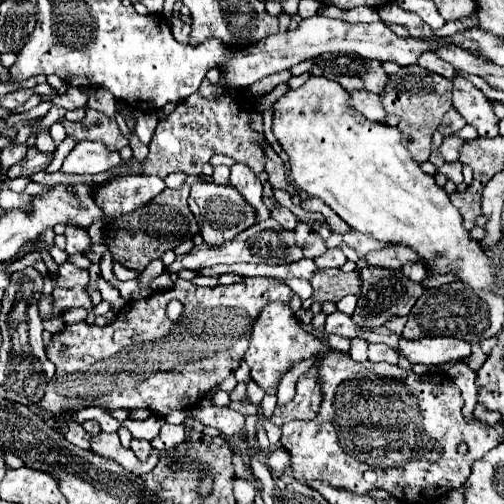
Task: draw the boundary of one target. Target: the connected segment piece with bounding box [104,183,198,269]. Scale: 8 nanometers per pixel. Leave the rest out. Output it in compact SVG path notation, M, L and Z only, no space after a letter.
M186 183L174 191L164 189L158 197L142 205L138 211L122 215L116 221L108 221L104 241L110 247L114 261L128 269L138 269L138 263L150 263L154 259L160 259L172 247L168 237L160 233L198 233L198 223L188 207L188 191L190 187Z

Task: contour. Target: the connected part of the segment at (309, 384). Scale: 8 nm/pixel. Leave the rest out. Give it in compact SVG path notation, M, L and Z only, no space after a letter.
M312 365L308 369L308 373L298 377L296 395L286 405L278 405L274 409L270 421L276 427L282 427L284 423L290 423L296 419L310 421L318 415L320 403L322 403L322 391L320 391L320 383L318 383L318 367Z

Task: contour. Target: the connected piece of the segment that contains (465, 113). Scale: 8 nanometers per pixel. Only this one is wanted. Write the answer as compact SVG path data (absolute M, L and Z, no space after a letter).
M454 77L454 109L466 119L468 125L478 129L480 137L498 137L498 117L492 103L468 79Z

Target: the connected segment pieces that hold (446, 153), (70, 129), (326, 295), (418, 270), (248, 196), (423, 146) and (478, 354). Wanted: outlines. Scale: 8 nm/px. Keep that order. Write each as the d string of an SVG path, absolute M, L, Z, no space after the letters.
M446 137L444 143L440 145L438 153L444 157L444 161L458 161L458 151L460 151L462 145L464 145L462 139L458 139L458 137Z
M88 109L86 117L78 123L60 119L66 127L66 133L70 137L74 137L76 141L102 141L110 151L120 151L122 147L130 145L130 141L122 135L122 131L118 129L116 121L102 115L96 109Z
M320 269L310 279L314 287L312 301L340 301L348 293L360 293L360 277L356 271L344 273L340 269Z
M408 263L408 265L402 267L402 275L406 275L408 279L412 279L412 281L416 281L416 283L422 283L422 281L426 279L428 271L426 271L426 267L422 267L422 265L418 265L418 263Z
M234 163L230 181L240 191L240 195L244 195L244 199L256 209L258 221L264 221L270 217L268 207L264 207L264 203L262 203L262 183L260 183L258 175L254 175L254 171L250 171L250 167L246 167L242 163Z
M420 65L402 67L396 75L388 77L384 93L380 95L382 105L386 107L384 125L396 127L402 135L402 145L410 151L416 163L428 161L432 133L442 123L442 117L452 109L452 83L432 71L422 69Z
M479 342L471 343L471 346L471 354L463 360L474 372L477 372L486 360L487 355L482 351Z

